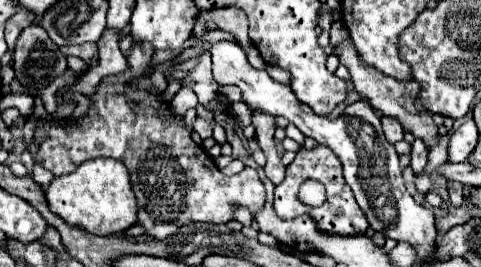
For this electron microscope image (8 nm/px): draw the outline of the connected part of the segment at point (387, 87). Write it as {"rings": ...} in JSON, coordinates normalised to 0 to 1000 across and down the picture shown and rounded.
{"rings":[[[732,150],[703,165],[703,172],[694,180],[694,195],[707,210],[707,232],[719,240],[719,255],[728,262],[728,285],[732,285],[732,307],[736,307],[736,322],[740,322],[740,345],[744,345],[748,360],[765,367],[769,390],[773,390],[782,412],[790,412],[798,434],[819,434],[819,442],[827,442],[832,464],[836,464],[844,487],[852,487],[865,517],[877,517],[890,554],[898,554],[898,547],[911,532],[906,464],[898,457],[898,434],[869,419],[865,397],[861,397],[861,367],[873,352],[873,315],[869,315],[869,307],[852,300],[852,307],[836,315],[836,307],[823,307],[823,300],[811,292],[811,285],[790,277],[782,255],[761,247],[761,240],[744,217],[744,195],[740,195]]]}

